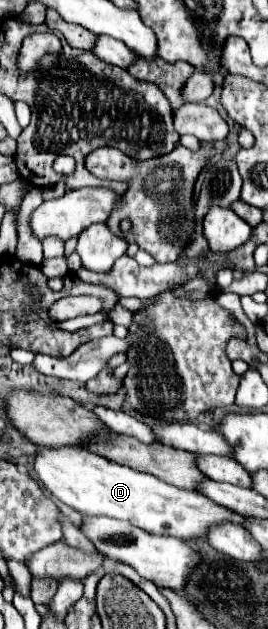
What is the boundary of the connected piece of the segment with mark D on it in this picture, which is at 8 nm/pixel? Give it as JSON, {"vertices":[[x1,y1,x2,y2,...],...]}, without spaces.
{"vertices":[[41,447,41,451,33,455,33,469,51,495,77,509,79,513,123,519,135,527,159,535,199,539,205,537,207,527,217,521,229,519,233,523,243,523,241,515,233,515,233,511,217,507,197,491,173,487,149,473,139,473,125,465,107,461,105,457,83,447]]}

